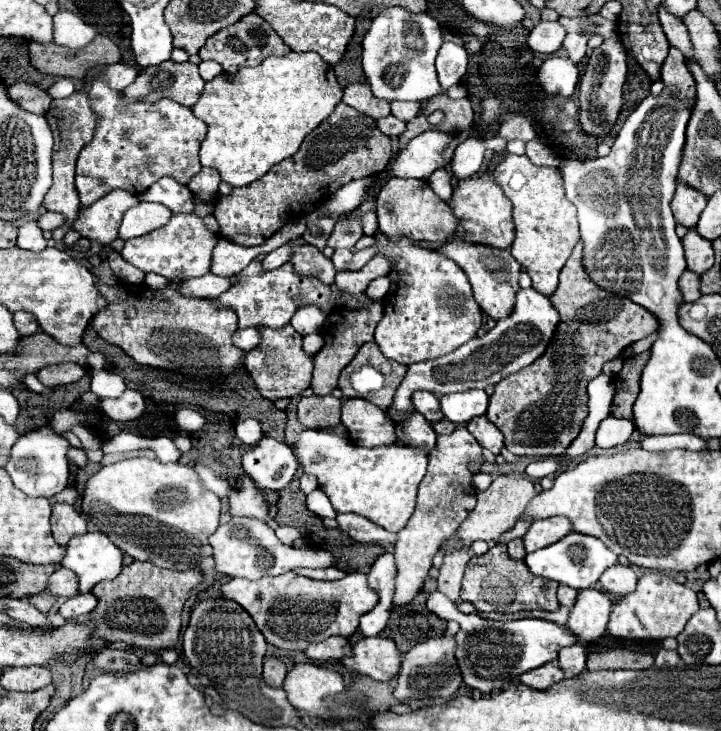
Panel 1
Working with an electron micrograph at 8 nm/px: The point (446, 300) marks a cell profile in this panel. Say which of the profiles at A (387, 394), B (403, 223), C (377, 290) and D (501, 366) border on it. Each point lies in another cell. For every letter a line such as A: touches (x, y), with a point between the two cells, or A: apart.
A: touches (388, 357)
B: touches (394, 239)
C: touches (389, 287)
D: touches (443, 354)

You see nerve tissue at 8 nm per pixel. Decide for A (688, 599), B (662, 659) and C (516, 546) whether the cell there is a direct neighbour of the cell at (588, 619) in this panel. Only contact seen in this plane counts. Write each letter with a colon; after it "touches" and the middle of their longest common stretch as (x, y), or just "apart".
A: touches (609, 616)
B: apart
C: apart

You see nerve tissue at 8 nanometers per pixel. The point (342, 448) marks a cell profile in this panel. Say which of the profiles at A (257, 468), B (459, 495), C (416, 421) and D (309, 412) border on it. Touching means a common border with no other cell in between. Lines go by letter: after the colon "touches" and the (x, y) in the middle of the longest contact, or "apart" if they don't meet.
A: touches (294, 454)
B: touches (417, 494)
C: touches (416, 448)
D: touches (317, 428)

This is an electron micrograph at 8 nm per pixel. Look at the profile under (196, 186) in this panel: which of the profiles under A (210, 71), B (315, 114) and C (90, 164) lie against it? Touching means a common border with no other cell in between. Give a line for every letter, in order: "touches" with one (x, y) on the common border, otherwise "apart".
A: apart
B: touches (216, 170)
C: touches (194, 176)

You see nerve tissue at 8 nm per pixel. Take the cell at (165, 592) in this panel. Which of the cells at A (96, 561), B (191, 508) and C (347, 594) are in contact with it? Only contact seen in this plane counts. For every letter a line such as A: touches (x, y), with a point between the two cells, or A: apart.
A: touches (107, 579)
B: touches (164, 567)
C: apart

